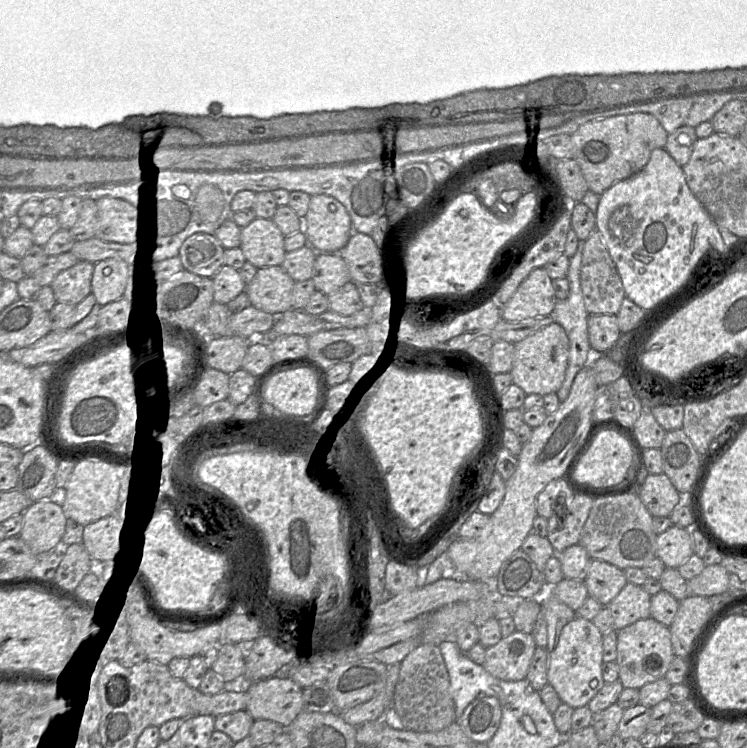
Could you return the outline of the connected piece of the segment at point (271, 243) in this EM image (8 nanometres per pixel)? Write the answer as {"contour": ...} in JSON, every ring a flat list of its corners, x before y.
{"contour":[[258,217,242,228,239,247,257,269,282,265,287,253,285,236,274,221]]}

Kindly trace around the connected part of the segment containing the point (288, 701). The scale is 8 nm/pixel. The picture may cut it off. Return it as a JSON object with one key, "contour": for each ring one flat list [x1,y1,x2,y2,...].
{"contour":[[289,678,256,681,247,691,246,711,254,721,270,720,287,728,304,710,302,690]]}

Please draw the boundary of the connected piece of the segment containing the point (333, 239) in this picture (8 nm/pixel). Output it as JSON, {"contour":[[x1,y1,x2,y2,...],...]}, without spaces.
{"contour":[[325,194,311,195,303,231,317,253,341,253,354,232,343,204]]}

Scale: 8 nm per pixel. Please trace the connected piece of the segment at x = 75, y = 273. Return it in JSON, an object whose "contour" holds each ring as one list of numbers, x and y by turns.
{"contour":[[78,261,60,272,51,283,56,301,77,304,90,294,93,268,90,262]]}

